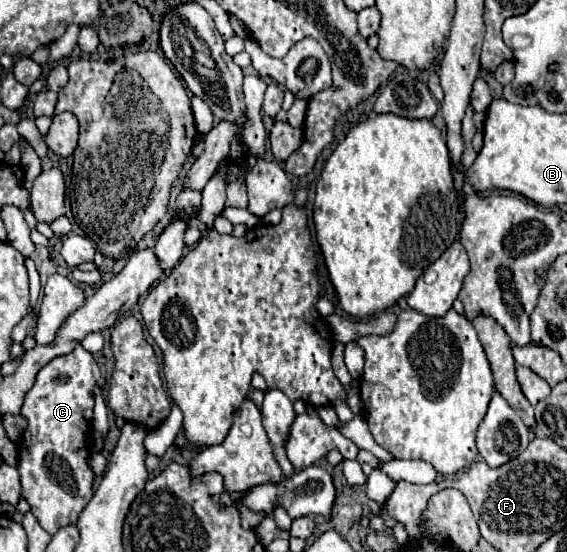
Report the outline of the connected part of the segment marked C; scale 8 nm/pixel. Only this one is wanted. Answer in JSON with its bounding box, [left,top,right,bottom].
[19,346,101,534]

